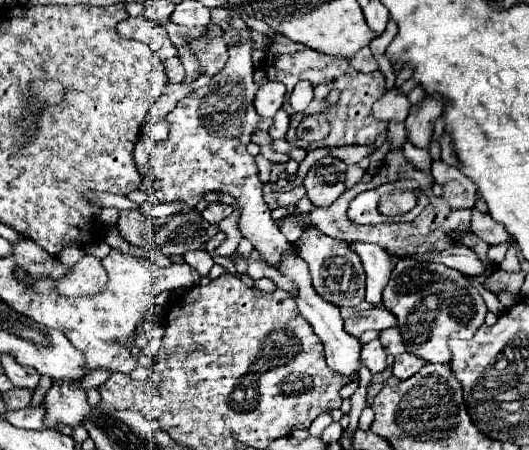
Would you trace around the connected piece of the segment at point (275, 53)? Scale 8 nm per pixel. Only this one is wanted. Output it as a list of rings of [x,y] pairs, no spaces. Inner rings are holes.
[[[276,35],[272,45],[266,51],[266,61],[264,61],[264,71],[270,79],[282,79],[286,81],[288,93],[294,89],[296,81],[300,79],[310,79],[310,83],[316,89],[316,97],[310,103],[310,113],[324,113],[330,121],[330,135],[318,145],[308,143],[310,149],[316,147],[340,147],[340,145],[372,145],[382,133],[386,133],[388,125],[374,121],[372,117],[372,103],[386,93],[384,87],[384,75],[380,71],[374,73],[360,73],[348,65],[346,59],[318,53],[316,49],[310,49],[306,45],[298,45],[290,41],[288,37]],[[332,89],[338,89],[340,95],[344,95],[334,107],[324,105],[324,95],[328,95]]]

